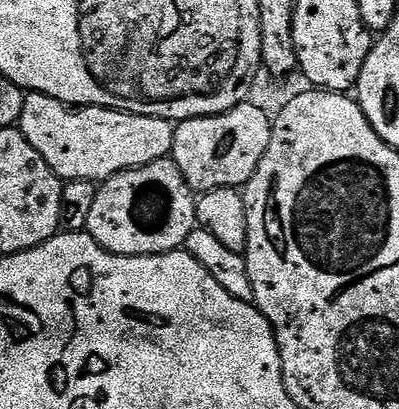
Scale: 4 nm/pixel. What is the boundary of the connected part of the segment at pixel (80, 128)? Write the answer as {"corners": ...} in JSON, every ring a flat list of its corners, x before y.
{"corners":[[30,91,23,101,19,130,58,179,104,181,121,171,166,158,173,150,174,124,150,115,112,111,110,107,75,107,41,91]]}

